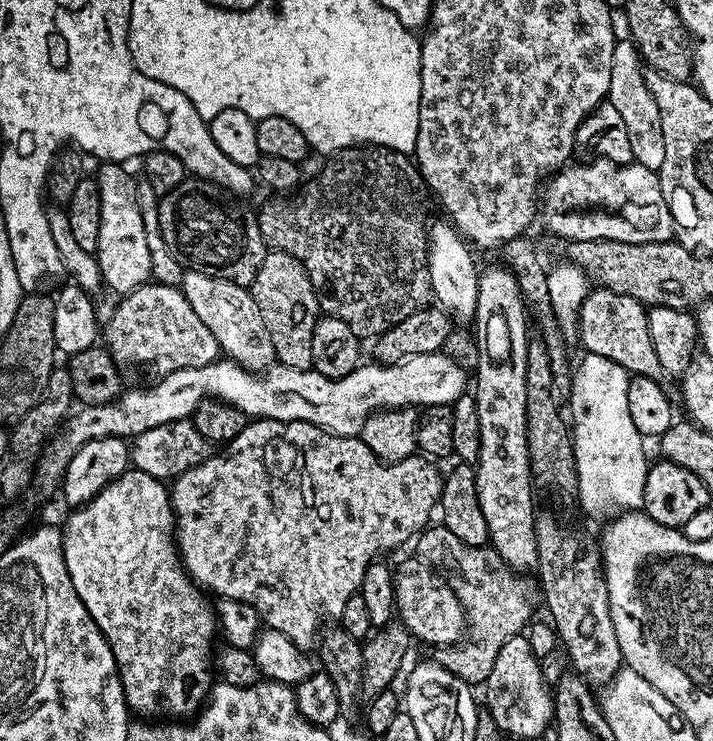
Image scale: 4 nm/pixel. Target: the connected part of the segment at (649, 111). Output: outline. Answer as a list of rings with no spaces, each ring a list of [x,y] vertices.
[[[619,39],[614,48],[614,58],[610,62],[610,90],[606,100],[614,106],[614,110],[618,110],[618,114],[622,114],[622,118],[626,121],[633,161],[647,168],[659,170],[662,166],[662,158],[666,158],[666,142],[662,138],[658,102],[654,102],[650,94],[640,52],[631,39]]]

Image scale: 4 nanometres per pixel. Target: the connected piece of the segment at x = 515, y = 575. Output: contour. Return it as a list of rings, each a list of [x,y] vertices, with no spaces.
[[[446,527],[425,528],[415,544],[420,559],[439,565],[449,586],[456,591],[458,602],[464,607],[466,638],[458,644],[441,647],[437,651],[440,653],[434,656],[435,663],[470,686],[483,686],[490,678],[490,670],[494,670],[498,650],[502,650],[508,637],[521,635],[533,619],[532,588],[521,573],[508,567],[495,548],[466,546],[466,542],[450,534]]]

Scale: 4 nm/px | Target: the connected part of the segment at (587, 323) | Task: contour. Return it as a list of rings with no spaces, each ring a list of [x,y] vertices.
[[[593,287],[580,307],[578,337],[584,343],[584,352],[618,362],[632,376],[645,376],[651,380],[663,381],[665,373],[655,353],[650,338],[648,313],[645,305],[626,294],[614,294],[614,290]]]

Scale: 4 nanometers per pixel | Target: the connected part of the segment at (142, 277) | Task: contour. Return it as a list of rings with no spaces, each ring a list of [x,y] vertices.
[[[104,162],[99,165],[100,173],[94,176],[100,195],[102,226],[94,237],[94,255],[100,264],[100,279],[116,291],[127,294],[135,288],[149,283],[152,275],[150,266],[150,246],[146,246],[146,226],[142,210],[136,201],[137,181],[127,172],[127,167],[116,162]]]

